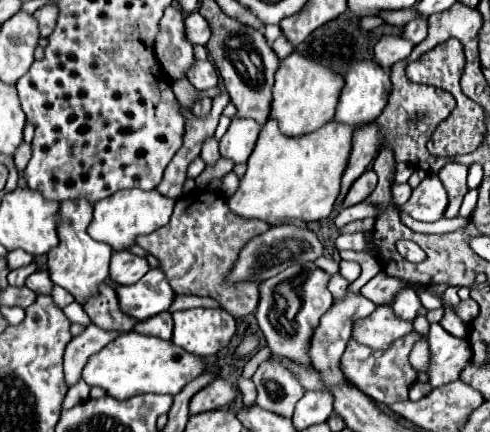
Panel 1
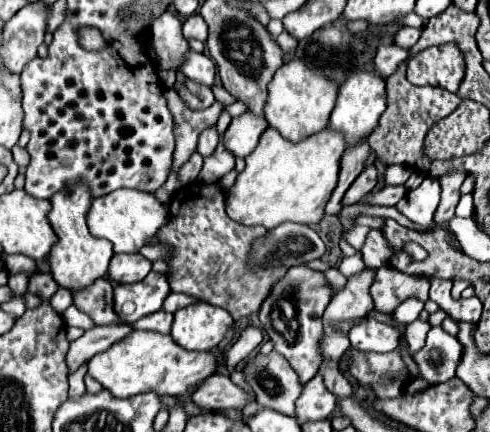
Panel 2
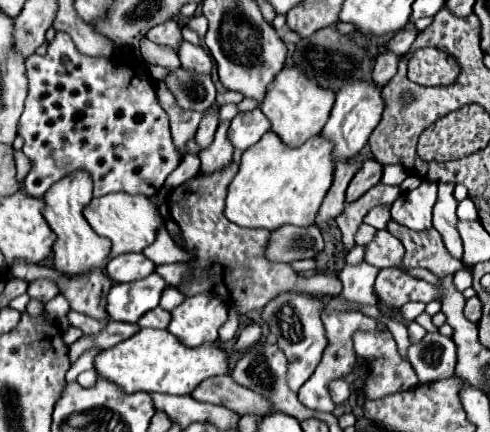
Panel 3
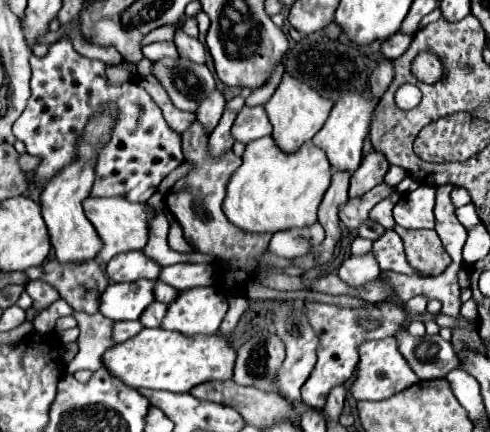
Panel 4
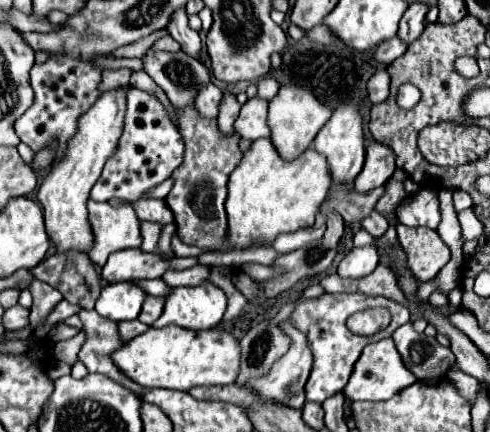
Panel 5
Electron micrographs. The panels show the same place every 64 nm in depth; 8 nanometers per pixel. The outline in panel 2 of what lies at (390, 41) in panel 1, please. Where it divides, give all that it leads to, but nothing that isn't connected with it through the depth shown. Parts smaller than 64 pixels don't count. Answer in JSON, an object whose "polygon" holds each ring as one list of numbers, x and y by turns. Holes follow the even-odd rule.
{"polygon":[[382,44,376,50,374,66,384,78,388,78,398,68,398,64,408,60,408,58,410,58,410,50,408,48,400,48,396,44]]}

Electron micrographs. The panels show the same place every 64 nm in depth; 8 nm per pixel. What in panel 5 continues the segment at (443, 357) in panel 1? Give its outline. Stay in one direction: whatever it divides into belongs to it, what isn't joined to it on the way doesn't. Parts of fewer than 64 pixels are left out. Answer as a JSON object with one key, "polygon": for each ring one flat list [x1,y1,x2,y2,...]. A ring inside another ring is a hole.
{"polygon":[[404,324,402,328,398,328,394,334,392,334,394,342,396,342,396,348,406,364,406,368,418,378,418,380,426,380,426,378,440,378,444,376,448,370,452,370,456,366,456,358,452,356,452,350,448,346,442,346,436,338,432,336,426,336,426,334,418,334,412,330,412,324]]}

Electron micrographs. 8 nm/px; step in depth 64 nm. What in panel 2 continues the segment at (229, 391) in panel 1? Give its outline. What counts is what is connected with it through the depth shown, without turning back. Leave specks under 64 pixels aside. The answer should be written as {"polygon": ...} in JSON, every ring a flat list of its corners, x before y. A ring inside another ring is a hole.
{"polygon":[[214,374,206,378,190,398,202,410,240,410,248,400,246,392,224,374]]}

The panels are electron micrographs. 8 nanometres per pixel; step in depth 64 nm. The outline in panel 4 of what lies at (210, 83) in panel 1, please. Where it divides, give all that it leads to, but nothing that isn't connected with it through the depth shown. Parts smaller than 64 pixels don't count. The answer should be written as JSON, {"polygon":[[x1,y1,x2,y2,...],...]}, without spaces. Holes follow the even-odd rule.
{"polygon":[[180,26,176,30,174,42,176,42,176,48,178,48,180,58,190,60,190,62,196,62,196,64,206,64,206,50,204,50,204,46,196,38,186,36]]}

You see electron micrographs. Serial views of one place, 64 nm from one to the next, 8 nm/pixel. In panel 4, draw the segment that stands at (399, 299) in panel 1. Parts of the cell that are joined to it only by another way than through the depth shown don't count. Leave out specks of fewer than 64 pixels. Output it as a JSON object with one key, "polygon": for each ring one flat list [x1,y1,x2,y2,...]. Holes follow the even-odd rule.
{"polygon":[[414,296,412,300,408,300,408,302,404,304,404,310,406,310,408,314,412,314,412,316,420,316,420,314,426,312,426,302,428,302,428,300,424,300,424,296]]}

